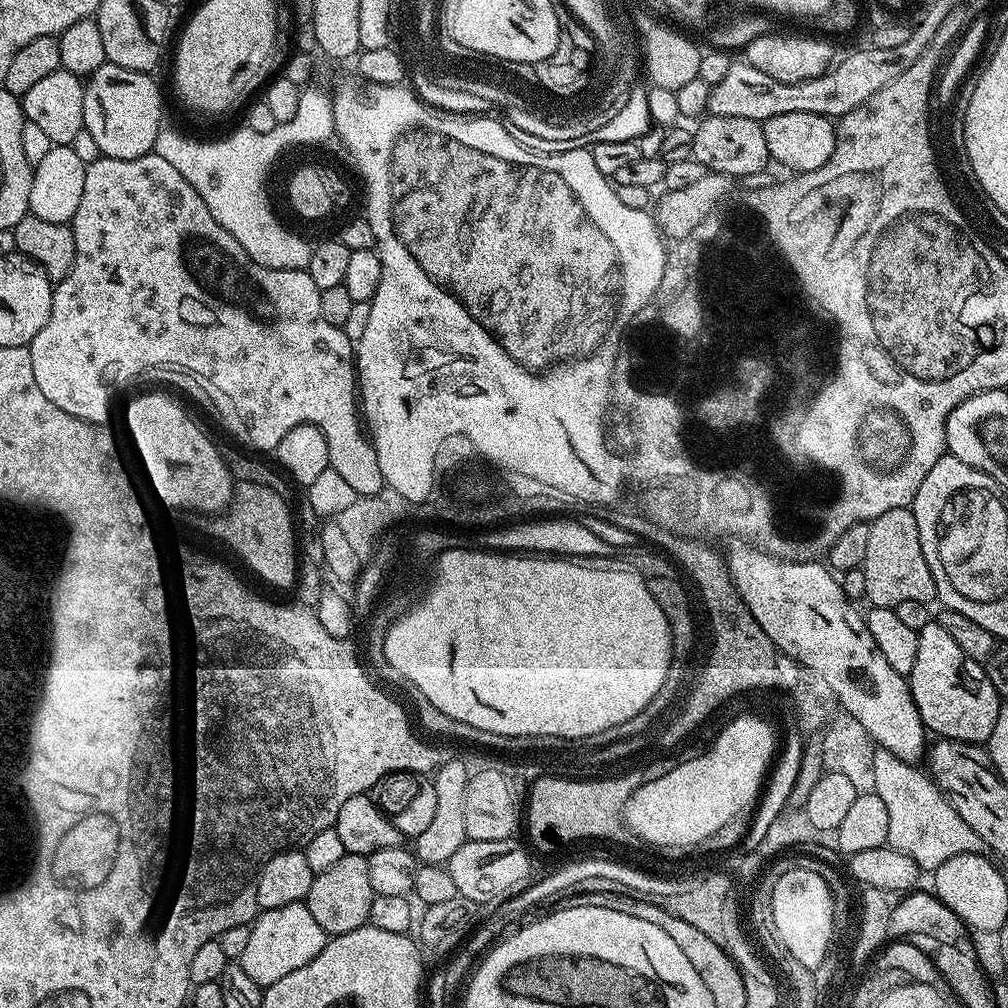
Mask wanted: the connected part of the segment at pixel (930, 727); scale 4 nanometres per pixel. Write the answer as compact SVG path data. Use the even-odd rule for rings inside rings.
M939 622L922 626L916 637L918 655L907 681L925 729L945 740L983 745L994 730L994 722L998 722L1002 703L1002 697L990 686L990 678L986 678L983 663L970 658Z

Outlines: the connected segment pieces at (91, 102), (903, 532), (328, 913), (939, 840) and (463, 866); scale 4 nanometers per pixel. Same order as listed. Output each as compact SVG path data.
M104 63L87 77L84 85L84 131L98 142L101 154L110 158L138 158L152 152L154 142L158 138L162 121L160 121L160 88L152 81L153 77L146 72L126 70L126 66Z
M911 507L886 510L877 520L868 524L870 538L866 545L866 558L862 565L866 578L864 595L874 608L896 608L898 602L922 602L931 605L936 600L934 574L926 566L918 522L914 522Z
M345 854L338 862L334 862L334 866L330 866L330 870L313 875L306 903L318 926L322 926L322 930L328 933L329 937L334 937L368 924L373 895L367 856Z
M882 747L873 751L872 758L875 793L886 805L890 821L887 847L912 858L921 870L934 870L958 854L985 851L982 838L962 822L958 810L950 806L931 776L921 769L920 773L916 764L908 764Z
M467 839L465 843L454 851L453 856L447 861L446 867L454 877L454 886L458 886L460 895L470 898L478 906L490 904L496 906L502 900L528 888L532 876L532 860L528 857L529 849L519 844L519 839L499 840L498 842L478 842Z

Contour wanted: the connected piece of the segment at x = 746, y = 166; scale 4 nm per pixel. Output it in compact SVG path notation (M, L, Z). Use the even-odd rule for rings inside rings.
M708 114L697 124L700 125L695 125L692 134L692 159L701 163L709 173L733 178L756 176L770 164L768 134L761 121L754 118L726 118Z

